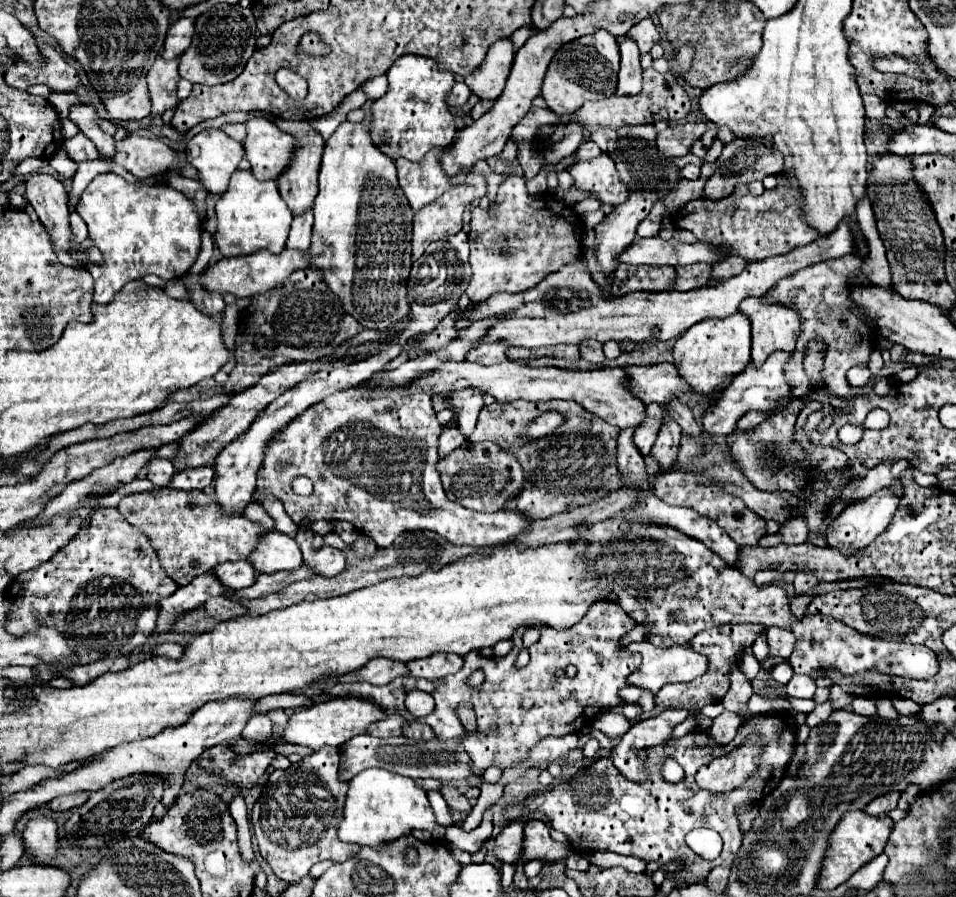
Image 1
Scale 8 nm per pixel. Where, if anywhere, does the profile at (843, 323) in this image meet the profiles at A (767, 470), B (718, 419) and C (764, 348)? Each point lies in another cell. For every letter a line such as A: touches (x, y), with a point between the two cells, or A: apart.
A: touches (799, 397)
B: touches (787, 376)
C: touches (797, 314)

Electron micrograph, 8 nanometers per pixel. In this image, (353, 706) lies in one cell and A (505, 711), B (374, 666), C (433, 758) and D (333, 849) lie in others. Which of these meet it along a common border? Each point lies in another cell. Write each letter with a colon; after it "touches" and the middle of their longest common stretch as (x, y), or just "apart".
A: touches (364, 700)
B: apart
C: touches (351, 738)
D: touches (326, 745)

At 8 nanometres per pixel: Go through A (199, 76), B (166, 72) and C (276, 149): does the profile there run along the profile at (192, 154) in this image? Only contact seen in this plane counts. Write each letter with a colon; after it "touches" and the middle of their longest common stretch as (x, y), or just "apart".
A: apart
B: apart
C: touches (243, 149)

